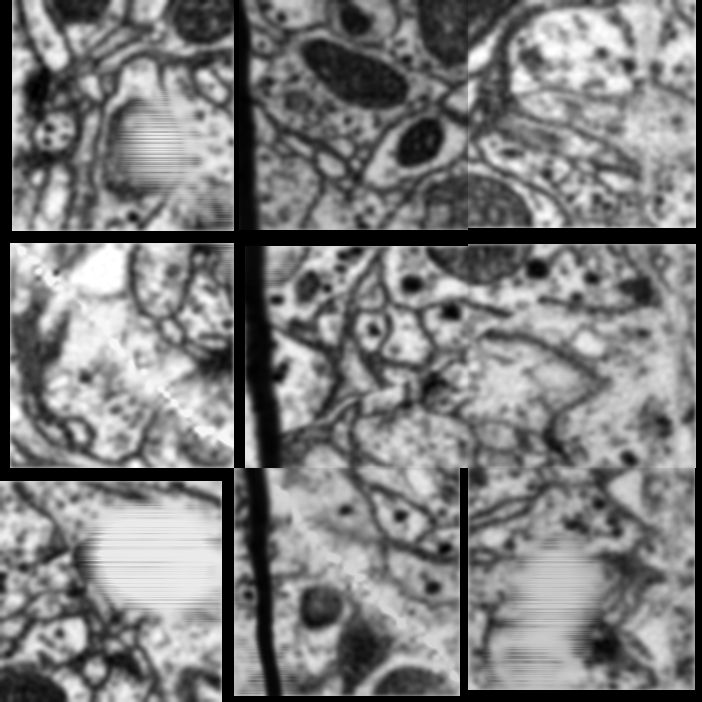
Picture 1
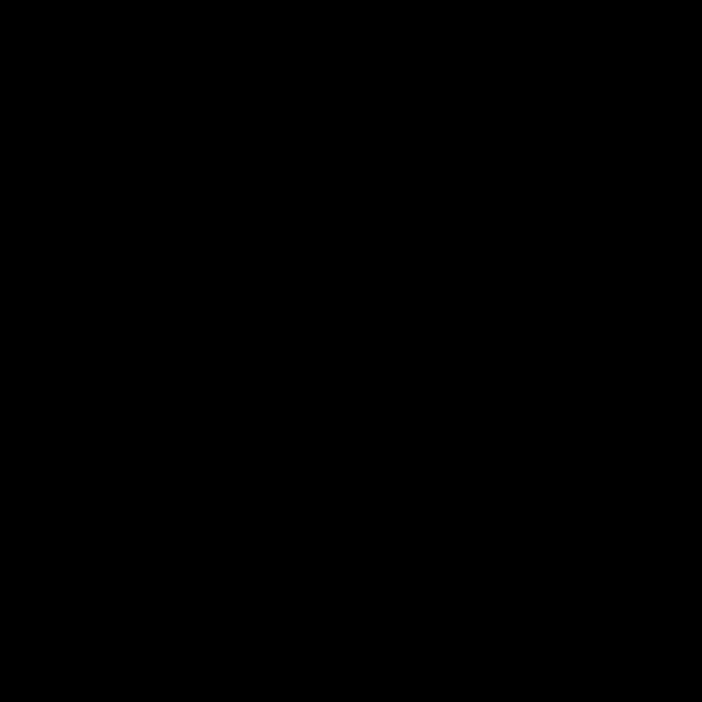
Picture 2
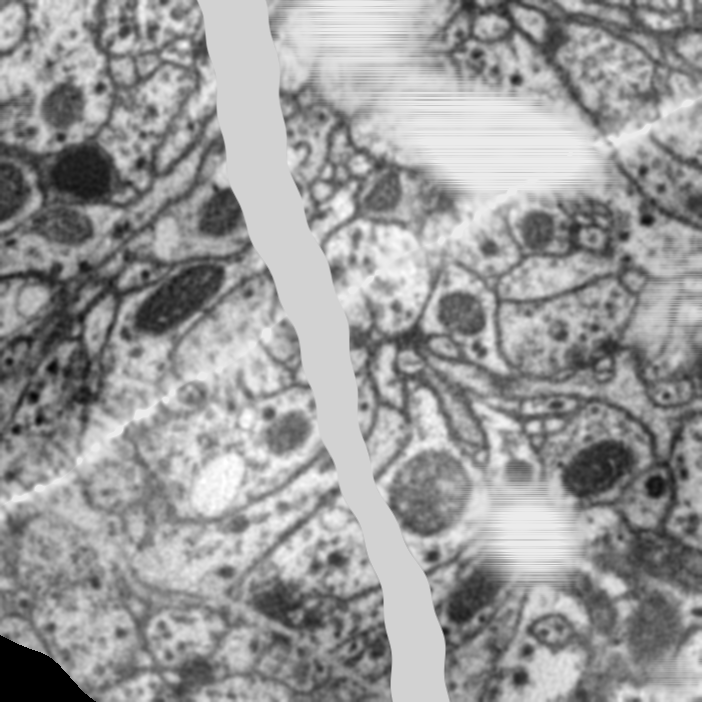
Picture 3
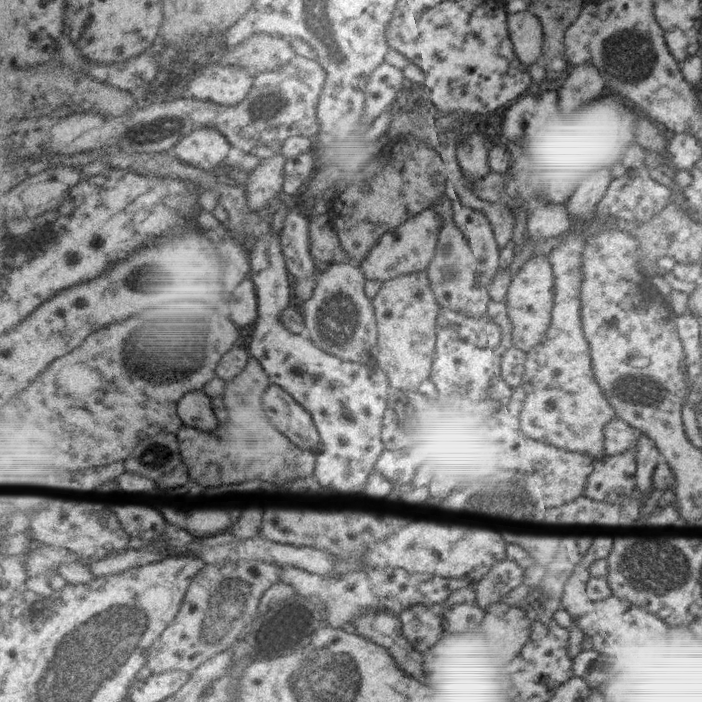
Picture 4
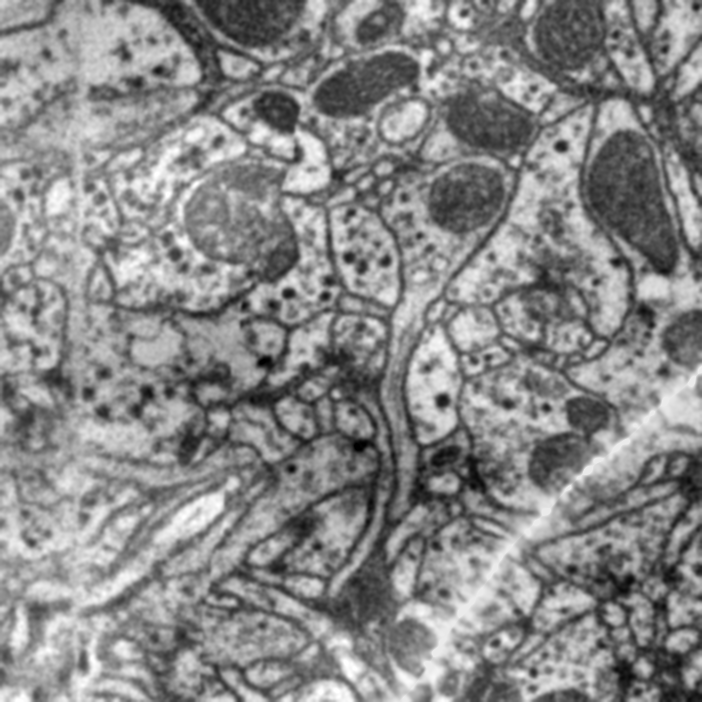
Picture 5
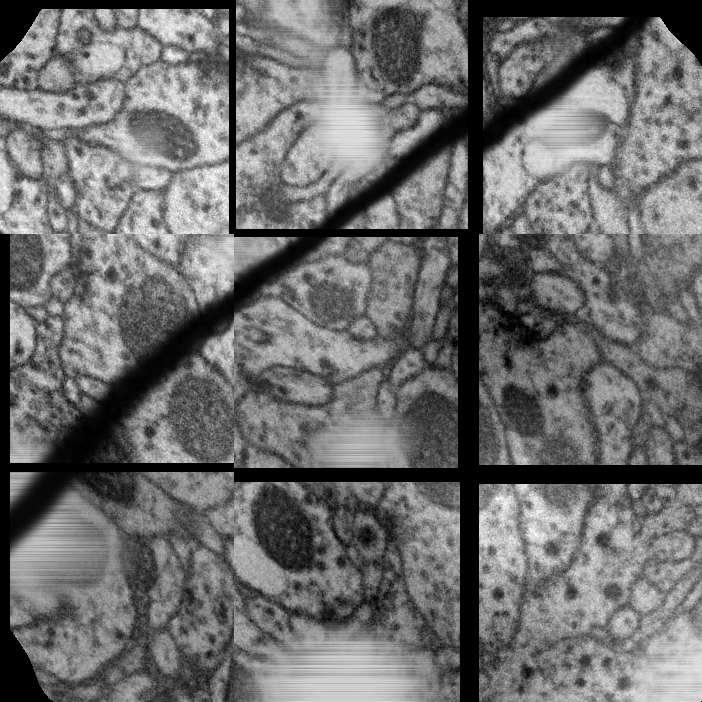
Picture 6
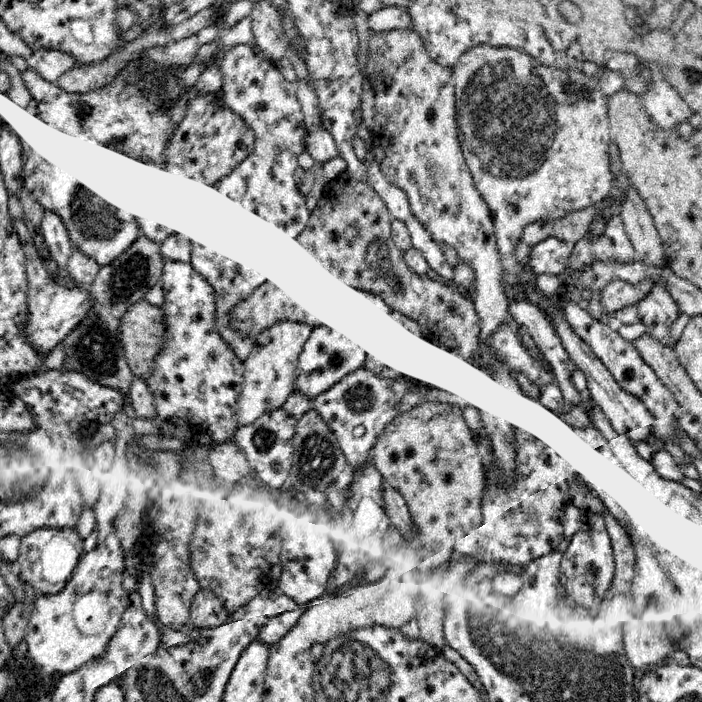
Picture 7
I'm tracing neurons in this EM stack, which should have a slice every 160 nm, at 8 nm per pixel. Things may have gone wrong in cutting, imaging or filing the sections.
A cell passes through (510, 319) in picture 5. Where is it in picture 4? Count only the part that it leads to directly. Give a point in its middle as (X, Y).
(452, 273)

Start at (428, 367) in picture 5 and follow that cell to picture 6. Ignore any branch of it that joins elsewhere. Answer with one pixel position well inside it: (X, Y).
(270, 332)

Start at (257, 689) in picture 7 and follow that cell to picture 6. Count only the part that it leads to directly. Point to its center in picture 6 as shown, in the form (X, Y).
(86, 105)

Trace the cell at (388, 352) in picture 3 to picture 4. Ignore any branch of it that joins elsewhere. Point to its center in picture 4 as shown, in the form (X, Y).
(236, 263)

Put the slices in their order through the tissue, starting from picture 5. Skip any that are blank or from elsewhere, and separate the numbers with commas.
5, 1, 3, 4, 6, 7

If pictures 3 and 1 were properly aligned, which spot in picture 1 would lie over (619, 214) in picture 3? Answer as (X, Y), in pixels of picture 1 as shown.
(192, 198)

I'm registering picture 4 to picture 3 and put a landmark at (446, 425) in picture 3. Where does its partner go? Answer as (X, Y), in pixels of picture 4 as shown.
(239, 243)

